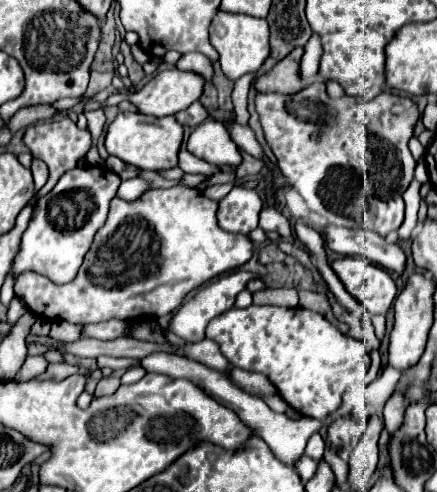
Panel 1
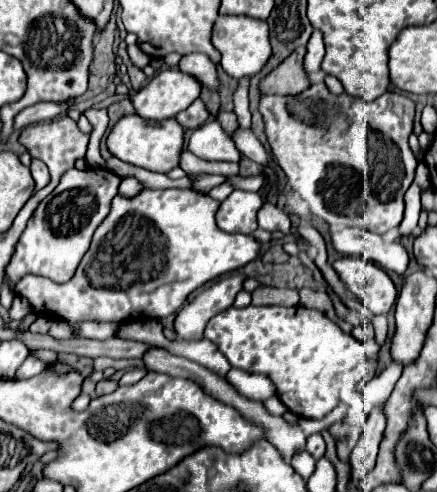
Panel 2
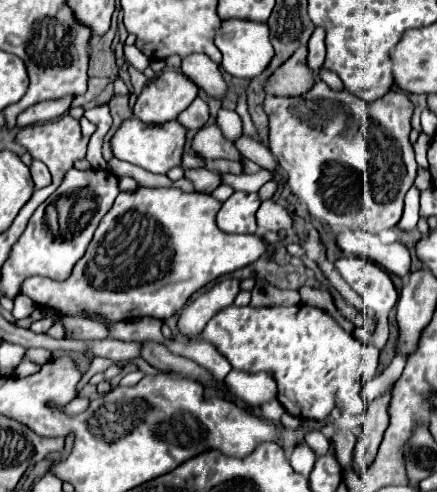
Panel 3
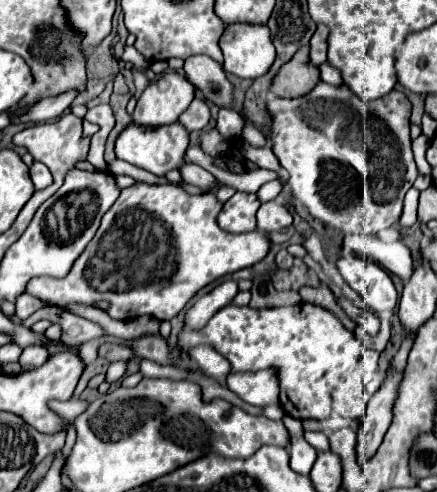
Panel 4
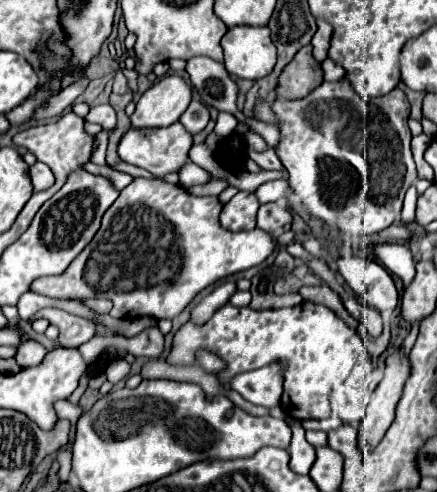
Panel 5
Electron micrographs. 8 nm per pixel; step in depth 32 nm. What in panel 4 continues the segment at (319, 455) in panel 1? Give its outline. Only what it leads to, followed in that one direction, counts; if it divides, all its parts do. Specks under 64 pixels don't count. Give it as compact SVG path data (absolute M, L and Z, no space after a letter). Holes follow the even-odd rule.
M306 432L304 438L306 438L306 442L312 444L316 450L328 450L328 448L330 448L330 446L328 446L328 438L326 438L324 432Z

